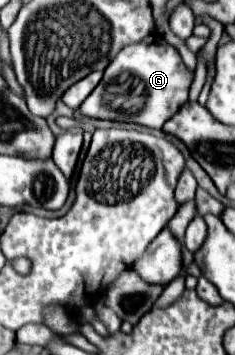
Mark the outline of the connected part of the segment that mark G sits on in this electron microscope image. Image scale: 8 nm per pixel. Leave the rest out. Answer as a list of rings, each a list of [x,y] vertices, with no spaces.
[[[151,34],[145,38],[145,42],[125,46],[117,54],[117,58],[107,66],[103,80],[81,104],[79,112],[87,118],[163,128],[163,124],[187,102],[191,82],[193,72],[187,70],[179,52],[167,44],[161,34]]]

